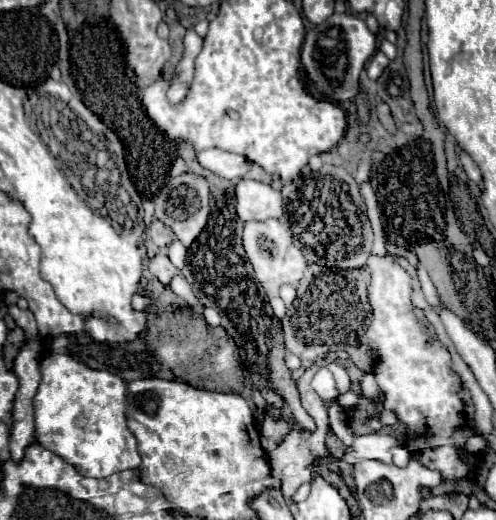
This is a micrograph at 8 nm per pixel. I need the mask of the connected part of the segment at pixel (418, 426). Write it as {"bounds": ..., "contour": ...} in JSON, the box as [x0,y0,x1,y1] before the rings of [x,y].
{"bounds":[366,253,478,481],"contour":[[[392,253],[386,255],[370,255],[366,261],[366,269],[372,273],[368,285],[368,299],[372,305],[372,323],[366,331],[368,345],[378,351],[374,363],[374,377],[378,383],[380,393],[384,395],[384,409],[392,411],[400,423],[406,425],[408,441],[404,447],[412,453],[412,459],[422,463],[428,469],[440,471],[442,481],[468,481],[478,471],[476,465],[466,463],[460,453],[466,451],[466,439],[478,435],[478,427],[474,425],[474,403],[470,391],[462,385],[460,375],[452,367],[452,355],[442,341],[430,335],[428,327],[422,319],[414,313],[412,305],[412,277],[410,273],[398,263],[398,257]]]}

